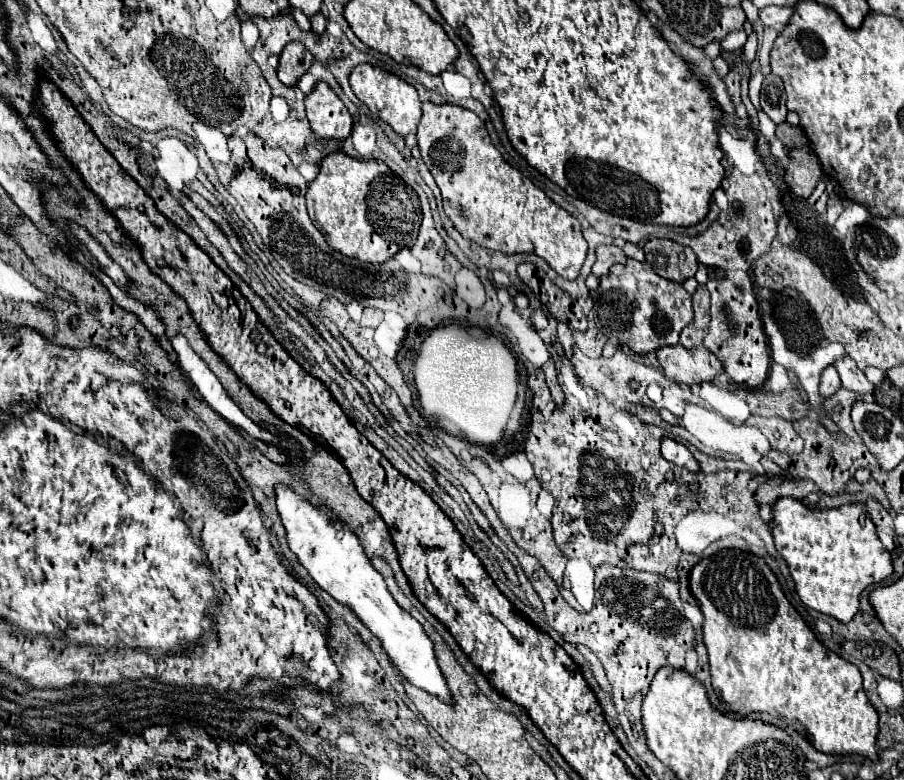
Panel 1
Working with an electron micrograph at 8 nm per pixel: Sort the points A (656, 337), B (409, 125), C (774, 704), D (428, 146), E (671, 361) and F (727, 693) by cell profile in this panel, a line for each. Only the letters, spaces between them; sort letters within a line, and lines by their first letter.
A
B
C F
D
E

